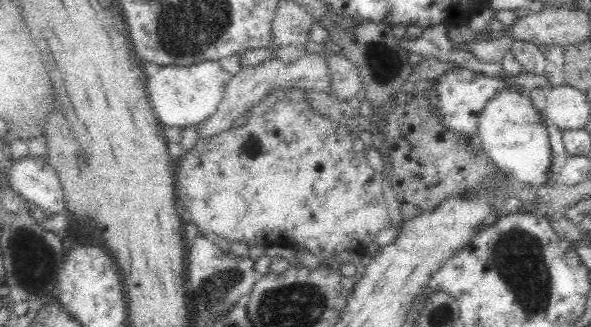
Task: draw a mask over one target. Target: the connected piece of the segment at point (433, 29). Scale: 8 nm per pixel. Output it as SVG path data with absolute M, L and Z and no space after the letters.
M441 22L441 24L427 27L416 40L411 40L406 36L400 41L400 45L410 50L416 59L433 58L443 63L453 63L457 67L467 67L473 72L480 72L489 77L500 77L506 81L507 86L517 88L520 93L529 94L522 88L511 84L512 76L502 69L501 64L481 62L471 51L465 48L453 48L449 42L449 28Z

